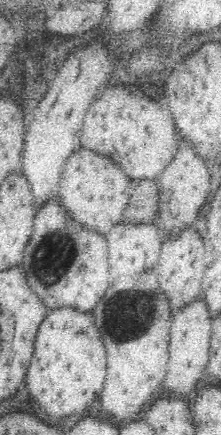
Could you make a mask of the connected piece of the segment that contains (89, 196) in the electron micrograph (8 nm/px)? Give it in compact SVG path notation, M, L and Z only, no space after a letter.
M79 147L69 157L63 177L59 181L60 203L69 211L75 211L73 207L79 205L127 205L133 189L133 183L127 179L127 175L108 155L99 155L96 151Z

